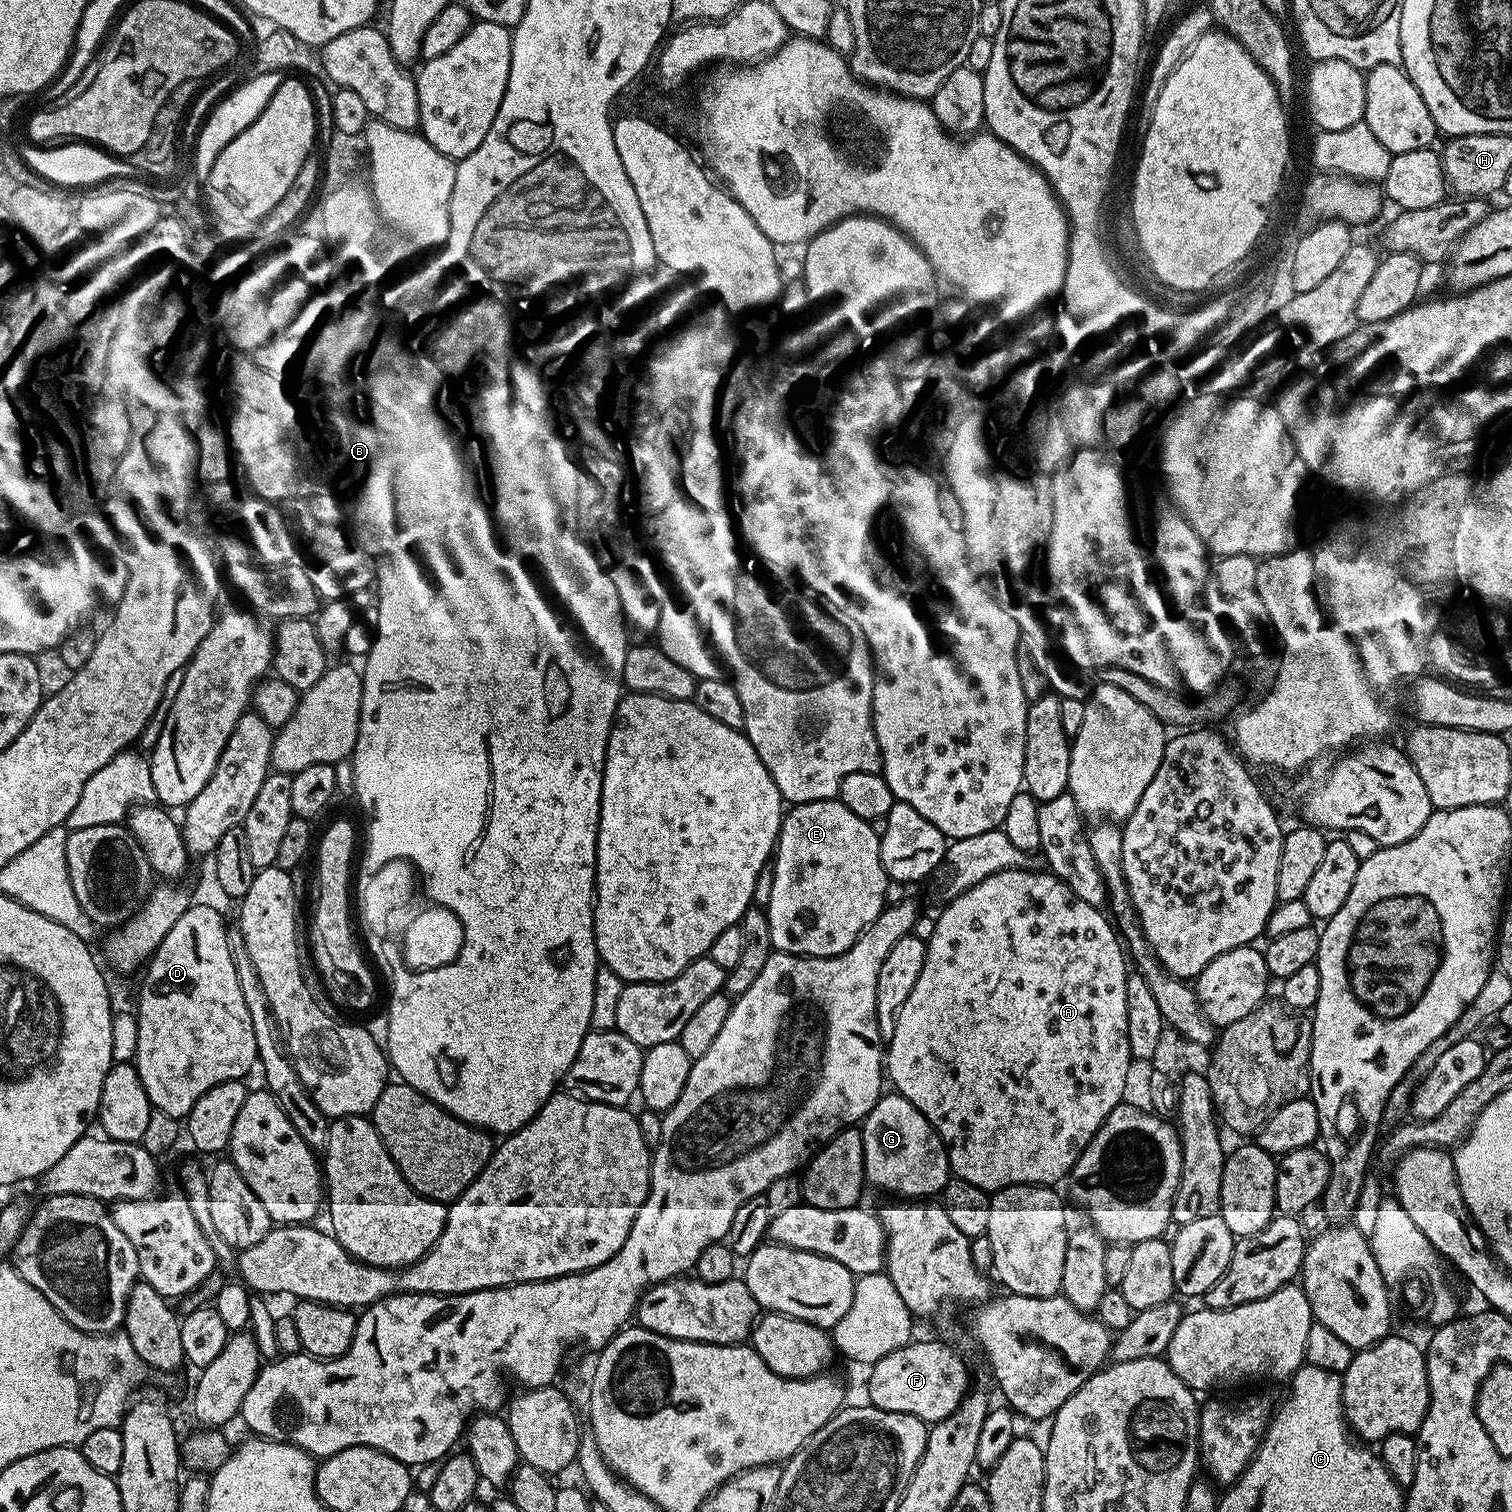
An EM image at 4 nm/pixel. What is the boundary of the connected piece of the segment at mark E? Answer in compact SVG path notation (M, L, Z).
M838 798L806 802L789 807L785 811L780 821L780 836L776 840L774 859L770 864L774 874L774 886L770 890L770 902L766 905L770 938L775 951L789 952L795 956L837 956L850 950L850 946L854 946L854 942L862 934L862 930L866 930L866 926L870 926L870 922L874 922L874 918L878 918L880 911L886 907L884 895L888 892L890 881L882 866L880 838L877 829L872 828L875 827L869 821L858 818L858 814L852 813L851 810L846 810L846 806Z

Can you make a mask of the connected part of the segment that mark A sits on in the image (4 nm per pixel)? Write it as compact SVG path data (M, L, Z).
M1002 870L1002 871L1001 871L1001 872L995 872L995 873L994 873L994 874L990 874L990 875L989 875L989 876L987 876L987 877L986 877L986 878L982 878L982 882L978 882L978 883L977 883L977 884L975 884L975 885L974 885L974 886L970 886L970 890L966 890L966 891L965 891L965 892L963 892L963 893L962 893L962 894L958 894L958 895L957 895L957 896L955 896L955 897L954 897L954 898L953 898L953 900L949 900L949 901L947 901L947 903L945 903L945 904L944 904L944 905L943 905L943 907L944 907L944 909L942 909L942 910L941 910L941 912L940 912L940 917L938 917L938 918L937 918L937 920L936 920L936 925L934 925L934 926L933 926L933 928L932 928L932 937L931 937L931 936L930 936L930 935L929 935L929 936L928 936L928 937L927 937L927 940L926 940L926 943L927 943L927 945L928 945L928 949L927 949L927 950L926 950L926 962L922 962L922 974L918 974L918 982L914 982L914 990L910 990L910 998L906 998L906 1002L902 1002L902 1010L898 1010L898 1018L897 1018L897 1019L896 1019L896 1021L895 1021L895 1022L894 1022L894 1034L893 1034L893 1035L892 1035L892 1039L891 1039L891 1040L889 1040L889 1041L887 1041L887 1044L886 1044L886 1076L887 1076L887 1079L888 1079L888 1080L889 1080L889 1081L890 1081L890 1084L893 1084L893 1086L894 1086L894 1087L896 1087L896 1088L893 1088L893 1089L895 1089L895 1091L896 1091L896 1092L897 1092L897 1093L899 1093L899 1095L902 1095L902 1096L905 1096L905 1097L906 1097L906 1098L907 1098L907 1099L908 1099L908 1101L910 1101L910 1102L911 1102L911 1104L912 1104L912 1105L913 1105L913 1106L914 1106L914 1107L915 1107L915 1108L917 1108L917 1110L919 1110L919 1111L920 1111L920 1113L922 1113L922 1114L923 1114L923 1115L924 1115L924 1117L926 1117L926 1119L928 1119L928 1121L929 1121L929 1122L930 1122L930 1126L934 1126L934 1130L935 1130L935 1131L936 1131L936 1132L937 1132L937 1134L939 1134L939 1135L940 1135L940 1141L941 1141L941 1142L942 1142L942 1143L944 1143L944 1149L946 1149L946 1151L948 1151L948 1167L949 1167L949 1169L951 1169L951 1171L952 1171L952 1172L953 1172L953 1173L955 1173L955 1175L956 1175L956 1176L957 1176L957 1177L959 1177L959 1179L961 1179L961 1180L965 1180L965 1181L966 1181L966 1182L970 1182L970 1183L971 1183L971 1184L973 1184L973 1185L974 1185L974 1186L978 1186L978 1187L979 1187L979 1188L982 1188L982 1189L985 1189L985 1190L999 1190L999 1189L1001 1189L1001 1188L1009 1188L1009 1187L1010 1187L1010 1186L1011 1186L1011 1184L1038 1184L1038 1185L1041 1185L1041 1186L1052 1186L1052 1185L1055 1185L1055 1184L1056 1184L1056 1183L1057 1183L1057 1182L1056 1182L1056 1181L1055 1181L1055 1180L1060 1180L1060 1181L1063 1181L1063 1180L1064 1180L1064 1179L1065 1179L1065 1177L1067 1177L1067 1175L1068 1175L1068 1173L1069 1173L1069 1172L1071 1172L1071 1171L1072 1171L1072 1167L1073 1167L1073 1166L1075 1166L1075 1165L1076 1165L1076 1159L1077 1159L1077 1158L1078 1158L1078 1157L1080 1157L1080 1156L1081 1156L1081 1155L1082 1155L1082 1154L1083 1154L1083 1153L1084 1153L1084 1148L1085 1148L1085 1147L1086 1147L1086 1146L1087 1146L1087 1144L1088 1144L1088 1143L1090 1143L1090 1142L1091 1142L1091 1140L1092 1140L1092 1139L1093 1139L1093 1138L1094 1138L1094 1134L1095 1134L1095 1133L1096 1133L1096 1131L1098 1131L1098 1129L1100 1129L1100 1128L1101 1128L1101 1127L1102 1127L1102 1126L1103 1126L1103 1124L1104 1124L1104 1123L1105 1123L1105 1122L1106 1122L1106 1118L1107 1118L1107 1117L1108 1117L1108 1115L1109 1115L1109 1114L1110 1114L1110 1110L1114 1110L1114 1109L1115 1109L1115 1108L1116 1108L1116 1107L1117 1107L1117 1106L1118 1106L1118 1105L1120 1105L1120 1104L1121 1104L1121 1102L1122 1102L1122 1101L1123 1101L1123 1099L1124 1099L1124 1091L1125 1091L1125 1090L1126 1090L1126 1070L1127 1070L1127 1069L1128 1069L1128 1068L1129 1068L1129 1067L1130 1067L1130 1065L1132 1065L1132 1061L1133 1061L1133 1058L1132 1058L1132 1051L1131 1051L1131 1050L1130 1050L1130 1038L1129 1038L1129 1037L1128 1037L1128 1031L1127 1031L1127 1030L1126 1030L1126 982L1127 982L1127 981L1128 981L1128 977L1129 977L1129 975L1130 975L1130 969L1128 969L1128 964L1129 964L1129 961L1128 961L1128 960L1127 960L1127 959L1126 959L1126 948L1125 948L1125 945L1124 945L1124 944L1123 944L1123 943L1122 943L1122 940L1121 940L1121 937L1120 937L1120 936L1119 936L1119 935L1118 935L1118 932L1117 932L1117 929L1116 929L1116 928L1115 928L1115 927L1114 927L1114 924L1113 924L1113 921L1112 921L1112 920L1111 920L1111 919L1109 919L1109 917L1108 917L1108 916L1107 916L1107 915L1105 915L1105 913L1104 913L1104 912L1103 912L1103 911L1101 911L1101 909L1099 909L1099 908L1095 908L1095 907L1094 907L1094 906L1090 906L1090 902L1082 902L1082 898L1078 898L1078 894L1074 894L1074 890L1070 890L1070 886L1066 886L1066 885L1065 885L1065 884L1064 884L1064 883L1063 883L1063 882L1062 882L1062 881L1060 881L1060 879L1059 879L1059 878L1057 878L1057 876L1053 876L1053 875L1052 875L1052 873L1051 873L1051 871L1048 871L1048 870L1037 870L1037 871L1034 871L1034 872L1027 872L1027 871L1026 871L1026 870Z

